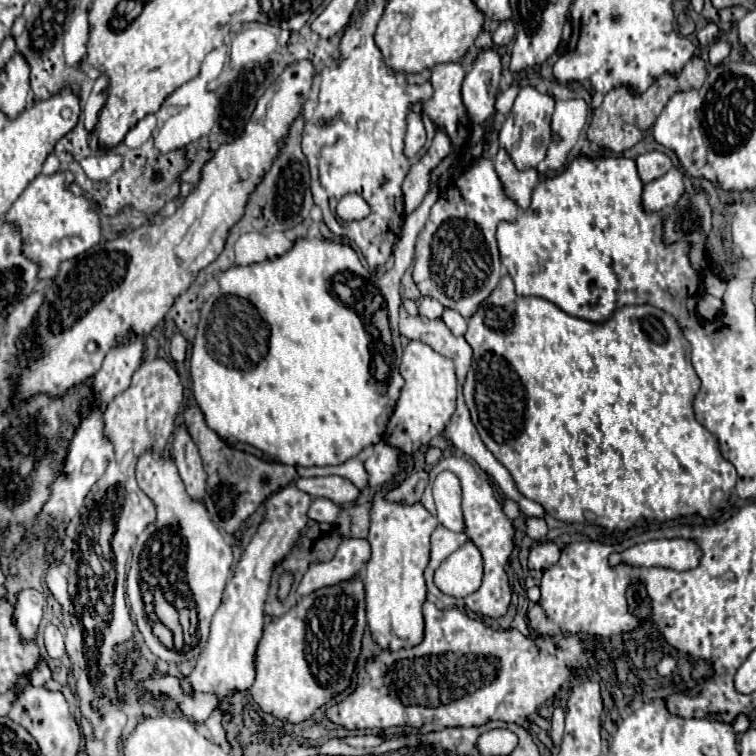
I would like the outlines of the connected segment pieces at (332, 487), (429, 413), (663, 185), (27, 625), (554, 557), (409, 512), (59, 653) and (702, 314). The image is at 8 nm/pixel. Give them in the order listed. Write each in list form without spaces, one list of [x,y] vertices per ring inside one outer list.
[[[325,476],[325,478],[299,478],[295,486],[307,492],[313,498],[329,498],[335,504],[353,502],[359,496],[359,490],[341,476]]]
[[[411,340],[403,350],[399,370],[405,378],[405,386],[397,400],[395,412],[387,424],[387,442],[405,454],[415,454],[421,446],[429,444],[431,438],[439,436],[439,432],[445,428],[445,424],[455,412],[455,368],[449,358],[441,356],[425,342]]]
[[[671,168],[665,176],[643,186],[643,208],[645,212],[661,212],[675,204],[675,198],[683,194],[683,178],[677,168]]]
[[[23,590],[15,604],[15,624],[19,626],[23,642],[31,642],[37,634],[45,606],[45,596],[39,590]]]
[[[545,542],[545,544],[539,544],[531,550],[529,554],[529,568],[535,568],[535,570],[545,570],[549,566],[553,566],[561,556],[561,548],[555,544],[555,542]]]
[[[397,482],[383,486],[377,490],[371,506],[371,526],[369,526],[369,544],[371,544],[371,558],[367,562],[367,570],[363,576],[365,582],[365,602],[367,602],[367,622],[375,642],[385,650],[399,650],[407,646],[415,646],[423,640],[423,614],[421,604],[425,602],[425,578],[423,570],[429,562],[429,536],[439,524],[439,520],[425,510],[421,502],[415,504],[399,504],[387,500],[387,492],[391,492]]]
[[[53,624],[45,628],[45,648],[47,648],[49,658],[53,660],[61,660],[65,656],[65,638]]]
[[[705,294],[697,302],[697,316],[701,320],[705,320],[705,322],[711,322],[711,320],[717,318],[717,314],[721,312],[721,308],[723,308],[723,302],[719,298],[715,298],[711,294]]]

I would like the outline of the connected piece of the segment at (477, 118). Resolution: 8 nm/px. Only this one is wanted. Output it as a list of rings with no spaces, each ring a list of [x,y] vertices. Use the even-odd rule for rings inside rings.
[[[481,48],[463,80],[463,104],[471,122],[485,122],[495,112],[501,58],[495,48]]]

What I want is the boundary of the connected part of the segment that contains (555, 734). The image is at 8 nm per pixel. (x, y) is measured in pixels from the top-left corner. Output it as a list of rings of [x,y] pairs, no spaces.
[[[557,708],[553,712],[553,720],[551,720],[551,738],[555,746],[561,746],[563,742],[563,710]]]

